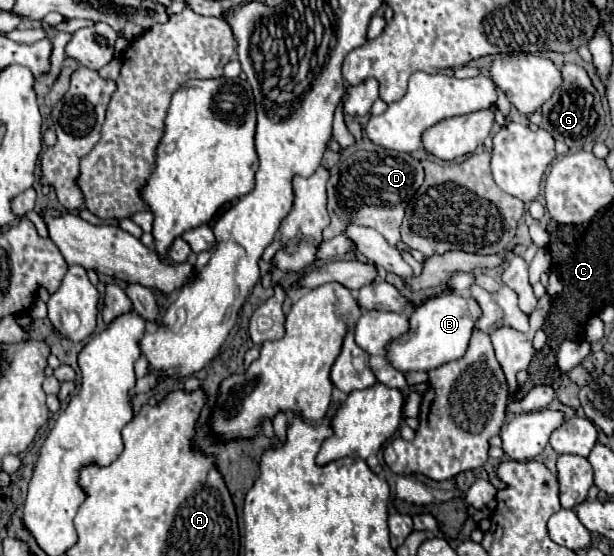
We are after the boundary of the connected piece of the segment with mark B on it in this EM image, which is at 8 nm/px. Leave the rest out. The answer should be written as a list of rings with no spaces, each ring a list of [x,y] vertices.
[[[442,293],[424,301],[410,317],[410,331],[388,345],[388,361],[402,373],[410,371],[432,371],[444,363],[460,359],[470,343],[482,309],[472,297],[456,293]]]

